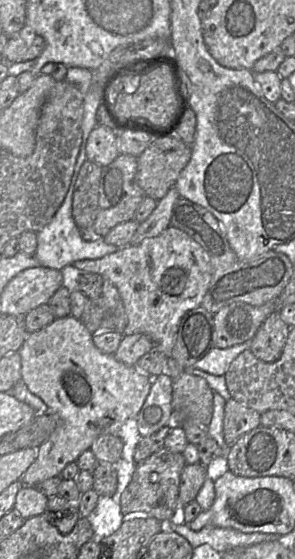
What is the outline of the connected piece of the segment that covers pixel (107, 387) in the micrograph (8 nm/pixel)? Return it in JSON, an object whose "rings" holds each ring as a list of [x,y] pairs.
{"rings":[[[73,316],[56,318],[51,324],[46,327],[29,334],[23,345],[18,350],[21,358],[21,381],[28,387],[28,389],[40,397],[47,405],[48,411],[55,413],[59,419],[60,424],[58,428],[49,436],[49,438],[38,447],[38,455],[34,462],[29,466],[26,472],[21,476],[20,481],[26,486],[36,486],[38,483],[56,476],[60,476],[62,470],[67,464],[76,462],[78,457],[87,449],[90,449],[92,442],[100,435],[117,435],[122,425],[128,418],[136,417],[145,399],[150,391],[152,377],[139,371],[135,366],[125,365],[118,361],[113,354],[106,354],[99,350],[93,343],[92,333],[84,326],[80,319]]]}

